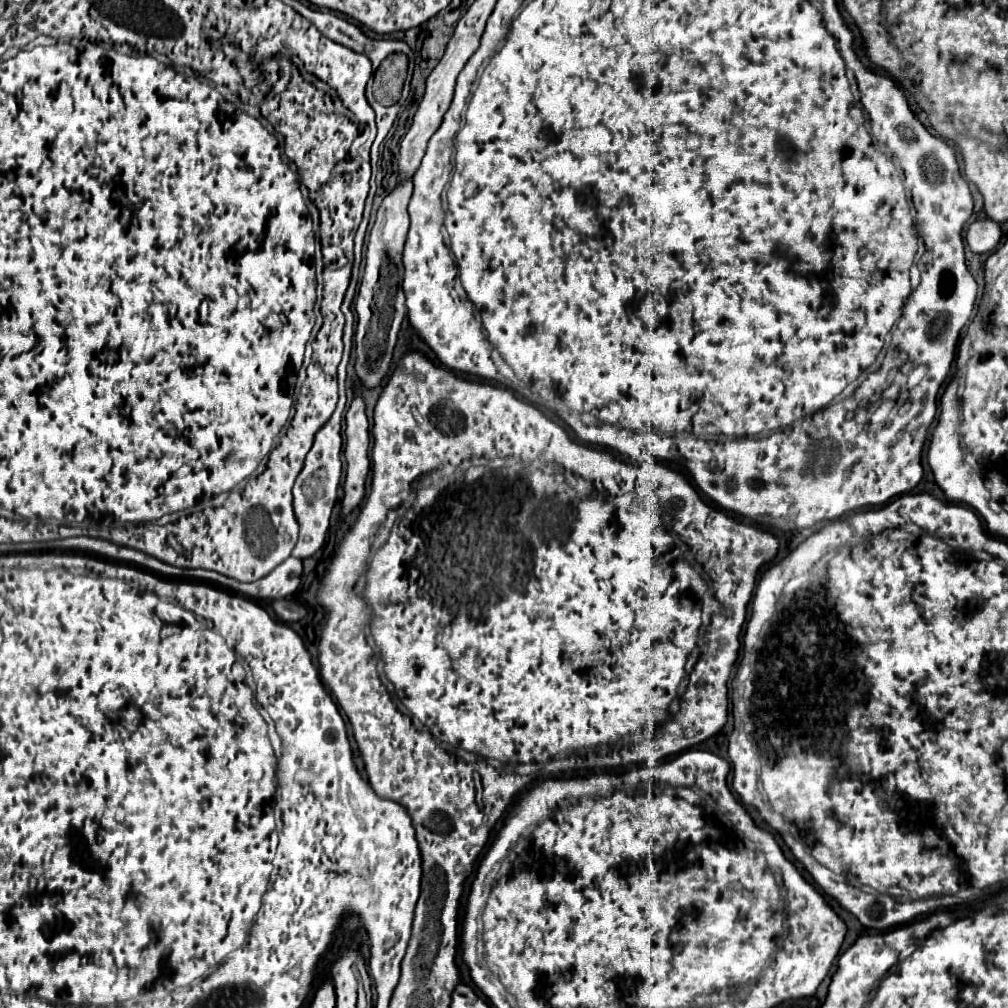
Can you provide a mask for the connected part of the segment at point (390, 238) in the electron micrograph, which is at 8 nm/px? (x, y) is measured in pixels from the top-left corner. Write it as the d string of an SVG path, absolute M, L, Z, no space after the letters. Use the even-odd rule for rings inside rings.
M405 177L383 199L377 211L371 235L369 235L365 271L363 271L363 279L361 279L361 287L359 287L357 303L355 303L357 317L359 317L357 333L355 333L355 343L357 343L355 371L365 387L379 385L381 379L387 375L391 357L393 357L393 347L397 343L397 333L407 313L401 283L403 283L403 245L409 231L407 205L411 195L413 195L413 179Z

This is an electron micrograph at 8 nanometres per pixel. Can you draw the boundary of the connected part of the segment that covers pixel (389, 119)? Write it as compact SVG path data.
M371 105L373 111L375 111L375 123L377 123L377 139L371 147L371 161L377 161L377 149L379 149L379 143L385 139L385 135L389 133L389 129L393 127L393 121L399 113L399 107L401 105L391 105L391 107L383 107L383 105Z

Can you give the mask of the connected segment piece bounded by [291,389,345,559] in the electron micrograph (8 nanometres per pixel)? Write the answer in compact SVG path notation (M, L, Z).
M341 389L341 399L339 399L339 405L337 405L333 417L317 431L315 443L313 443L311 451L307 453L305 467L297 475L297 481L293 487L293 511L297 517L297 523L299 523L299 539L297 539L297 545L295 545L291 555L297 559L307 559L317 549L321 549L325 535L327 535L327 529L329 529L329 523L331 523L333 507L337 503L337 487L341 483L341 469L343 469L343 463L341 463L341 445L343 445L343 441L341 441L341 417L345 411L343 391L345 389Z

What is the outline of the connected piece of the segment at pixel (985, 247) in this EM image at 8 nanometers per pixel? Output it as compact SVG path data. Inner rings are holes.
M991 219L975 221L967 229L967 245L973 253L979 253L979 255L993 251L999 239L1001 239L1001 227Z

